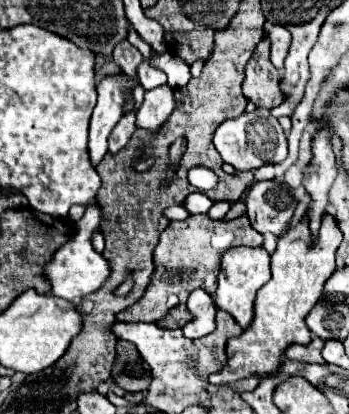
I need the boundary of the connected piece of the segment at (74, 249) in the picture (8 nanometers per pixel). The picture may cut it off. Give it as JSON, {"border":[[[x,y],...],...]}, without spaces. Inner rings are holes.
{"border":[[[90,204],[86,208],[86,214],[82,220],[76,222],[74,228],[74,236],[70,238],[70,242],[66,242],[64,246],[60,246],[60,250],[52,256],[50,264],[44,264],[44,278],[50,282],[50,294],[52,296],[60,296],[64,300],[80,300],[92,292],[96,292],[96,288],[100,288],[100,284],[108,278],[108,262],[104,260],[102,254],[98,254],[92,248],[92,234],[100,230],[100,220],[102,220],[102,210],[94,204]]]}

